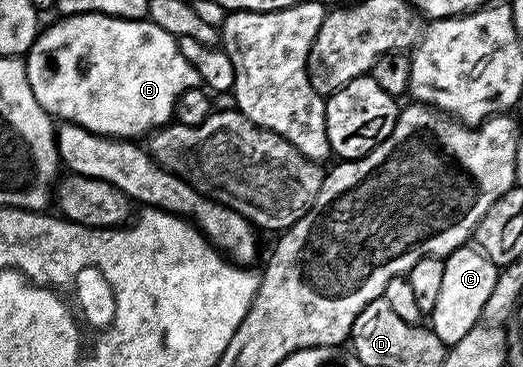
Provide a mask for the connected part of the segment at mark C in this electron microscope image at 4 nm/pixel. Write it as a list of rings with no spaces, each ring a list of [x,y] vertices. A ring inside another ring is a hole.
[[[476,247],[455,249],[444,260],[443,266],[445,276],[437,298],[437,307],[433,307],[429,314],[429,328],[435,332],[437,339],[450,347],[465,339],[465,335],[469,335],[469,331],[473,331],[473,327],[480,324],[485,302],[489,295],[493,295],[493,286],[497,284],[500,266],[495,265]]]

